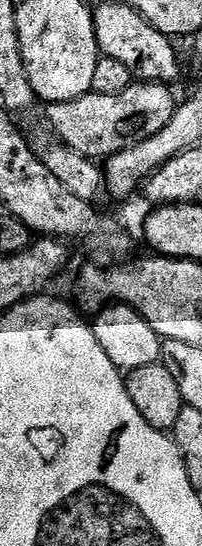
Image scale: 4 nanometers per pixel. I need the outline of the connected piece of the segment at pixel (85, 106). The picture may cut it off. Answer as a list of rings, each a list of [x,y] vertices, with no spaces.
[[[142,81],[132,82],[131,87],[121,93],[91,91],[73,101],[46,104],[47,123],[52,127],[50,130],[53,132],[54,138],[58,139],[60,143],[81,153],[86,159],[103,161],[116,155],[118,151],[124,151],[126,147],[132,147],[141,141],[149,141],[149,137],[161,133],[161,129],[165,129],[165,125],[169,125],[177,106],[177,99],[171,96],[171,91],[172,88],[166,83],[145,83]]]

